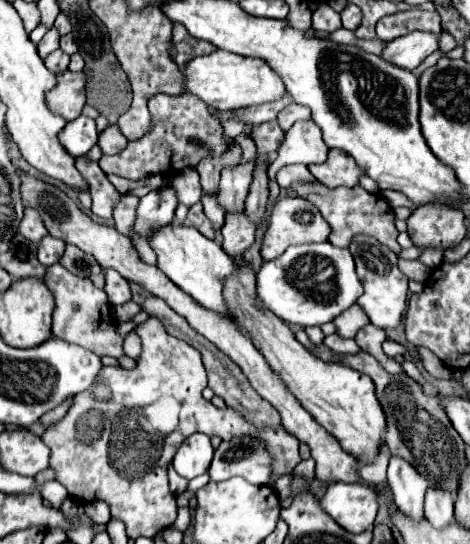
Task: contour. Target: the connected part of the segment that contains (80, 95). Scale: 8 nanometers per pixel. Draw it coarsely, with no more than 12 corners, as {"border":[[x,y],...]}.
{"border":[[66,70],[46,104],[76,120],[86,104],[86,74]]}

